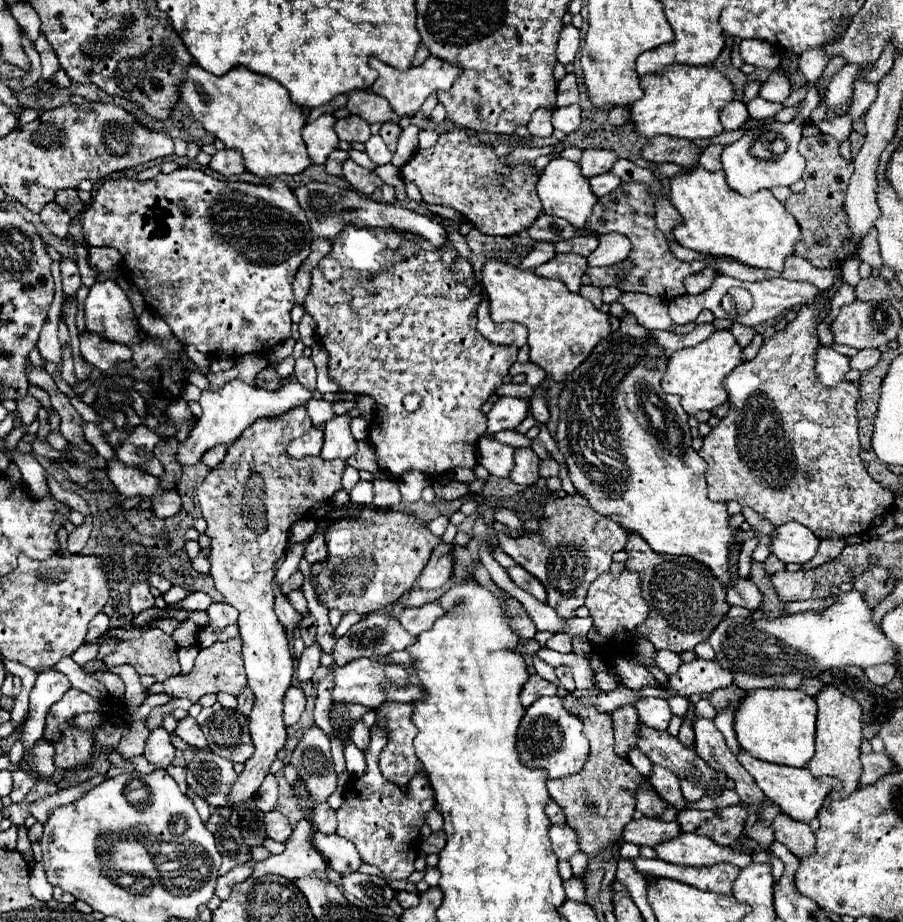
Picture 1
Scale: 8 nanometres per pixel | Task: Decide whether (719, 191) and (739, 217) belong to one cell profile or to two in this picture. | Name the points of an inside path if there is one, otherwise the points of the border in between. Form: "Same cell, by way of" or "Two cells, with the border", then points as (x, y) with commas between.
Same cell, by way of (727, 205)

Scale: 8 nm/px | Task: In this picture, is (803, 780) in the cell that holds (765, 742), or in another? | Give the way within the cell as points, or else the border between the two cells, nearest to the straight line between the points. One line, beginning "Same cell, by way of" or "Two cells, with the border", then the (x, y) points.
Two cells, with the border (741, 747), (754, 758), (764, 762), (784, 766), (807, 767)

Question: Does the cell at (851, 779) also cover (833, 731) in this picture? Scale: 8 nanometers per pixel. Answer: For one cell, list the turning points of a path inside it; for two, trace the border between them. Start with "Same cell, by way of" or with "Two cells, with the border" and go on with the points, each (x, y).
Same cell, by way of (840, 755)

